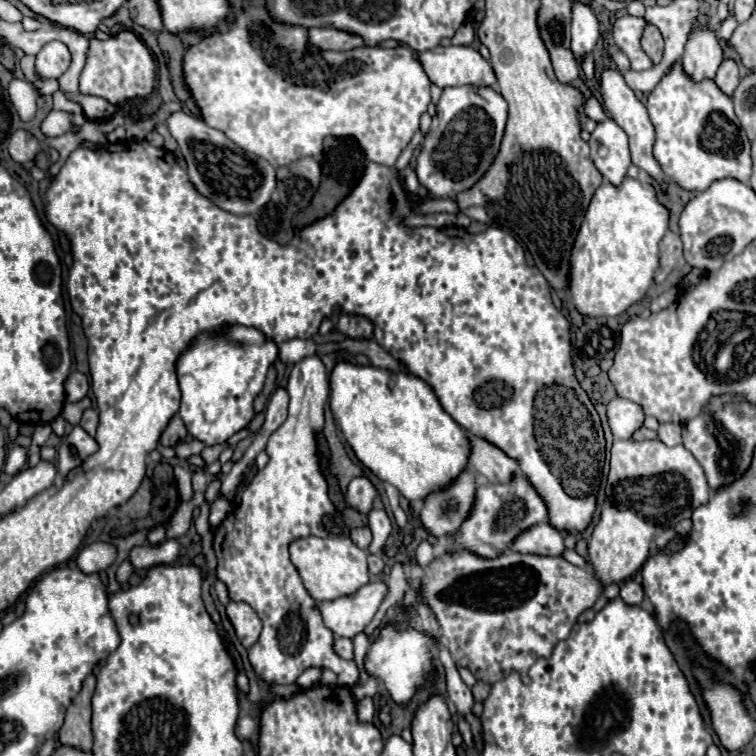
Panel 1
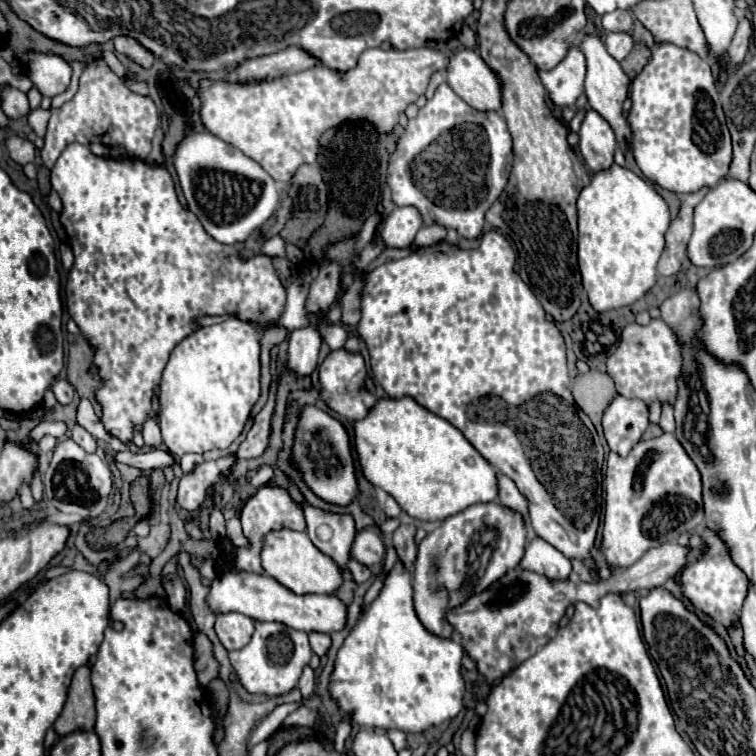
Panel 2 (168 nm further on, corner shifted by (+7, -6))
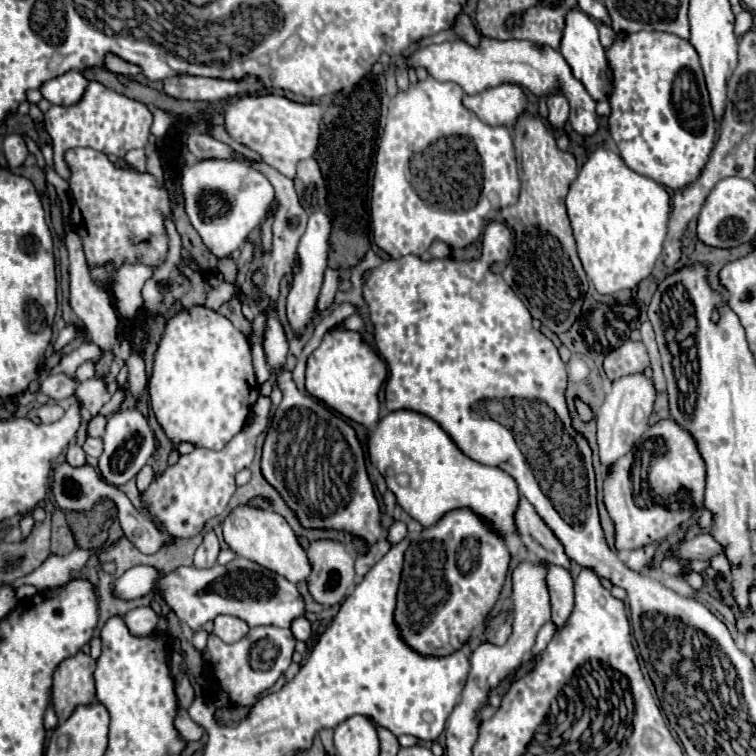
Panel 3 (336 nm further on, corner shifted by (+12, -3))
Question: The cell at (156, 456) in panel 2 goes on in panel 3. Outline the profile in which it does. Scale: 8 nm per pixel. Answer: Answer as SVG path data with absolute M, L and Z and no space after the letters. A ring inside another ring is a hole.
M86 438L82 444L86 456L90 456L92 460L96 460L102 454L102 440L100 438Z

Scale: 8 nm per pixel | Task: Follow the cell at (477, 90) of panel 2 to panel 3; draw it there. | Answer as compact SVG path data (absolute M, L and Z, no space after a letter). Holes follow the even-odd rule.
M502 84L496 88L488 88L476 96L464 96L464 106L488 126L512 128L518 116L526 112L528 98L522 88Z

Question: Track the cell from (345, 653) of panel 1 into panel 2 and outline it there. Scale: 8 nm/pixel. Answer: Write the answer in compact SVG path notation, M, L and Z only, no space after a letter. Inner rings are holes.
M309 633L309 643L313 653L317 653L319 657L325 657L331 647L331 637L325 633Z

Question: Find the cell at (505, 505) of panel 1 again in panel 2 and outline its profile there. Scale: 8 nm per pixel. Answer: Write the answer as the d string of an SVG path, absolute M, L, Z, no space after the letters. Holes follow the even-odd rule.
M497 501L471 505L465 511L459 511L455 515L447 517L439 529L431 531L419 543L417 561L413 565L415 611L417 611L417 617L421 619L421 623L425 625L425 629L429 629L431 633L441 635L441 637L451 637L453 631L451 631L449 623L445 621L445 611L461 605L473 593L487 589L493 581L497 581L509 569L513 569L525 553L527 535L529 535L529 521L519 511L509 511L509 507L501 507Z

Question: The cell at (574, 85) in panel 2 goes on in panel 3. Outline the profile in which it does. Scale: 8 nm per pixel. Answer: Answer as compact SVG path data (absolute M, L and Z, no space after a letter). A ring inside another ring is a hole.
M562 94L548 96L548 110L550 110L550 114L548 114L550 126L556 130L562 130L564 124L568 122L568 112L570 112L568 100Z

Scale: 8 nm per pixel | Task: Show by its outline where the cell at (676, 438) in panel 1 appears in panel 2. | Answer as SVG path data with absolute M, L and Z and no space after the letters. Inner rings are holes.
M665 405L663 413L661 413L659 427L661 427L665 433L673 433L673 431L675 431L675 417L673 417L673 407L671 407L671 405Z

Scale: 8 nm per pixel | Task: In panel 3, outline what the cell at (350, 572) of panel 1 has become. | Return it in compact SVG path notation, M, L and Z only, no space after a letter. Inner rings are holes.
M240 504L236 506L222 522L222 532L224 532L224 542L238 554L244 556L280 576L284 576L286 580L298 584L304 582L310 574L310 562L306 558L304 548L300 546L298 538L294 536L292 528L288 526L288 522L272 512L272 510L262 510L262 508L254 508L250 504Z

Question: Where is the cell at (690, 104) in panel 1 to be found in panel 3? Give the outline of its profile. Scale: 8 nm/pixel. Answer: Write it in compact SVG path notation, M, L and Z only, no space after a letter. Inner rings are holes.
M636 32L618 36L612 48L606 48L606 56L614 76L608 130L622 160L666 188L692 184L706 166L718 134L692 44L668 32Z

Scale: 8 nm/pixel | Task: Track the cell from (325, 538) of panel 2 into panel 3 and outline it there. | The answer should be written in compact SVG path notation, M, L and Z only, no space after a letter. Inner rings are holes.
M318 540L308 548L312 572L308 576L308 592L322 606L340 604L354 586L354 556L346 554L340 542Z

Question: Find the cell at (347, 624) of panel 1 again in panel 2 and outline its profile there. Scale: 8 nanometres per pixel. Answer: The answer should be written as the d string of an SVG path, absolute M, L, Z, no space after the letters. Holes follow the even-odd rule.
M221 573L213 579L209 591L209 607L217 613L239 611L251 619L259 621L279 621L291 629L317 631L331 635L333 631L343 631L347 623L347 605L333 595L295 595L273 577L251 575L251 573Z

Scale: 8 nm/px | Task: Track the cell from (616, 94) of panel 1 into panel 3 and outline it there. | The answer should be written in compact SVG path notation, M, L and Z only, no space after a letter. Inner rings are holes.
M572 8L572 12L568 12L568 16L564 16L564 32L562 32L562 40L560 40L560 52L566 58L566 62L570 64L574 76L584 84L584 88L588 90L588 94L594 100L606 100L610 96L612 72L606 62L604 48L598 40L598 26L588 14L584 14L578 8Z

